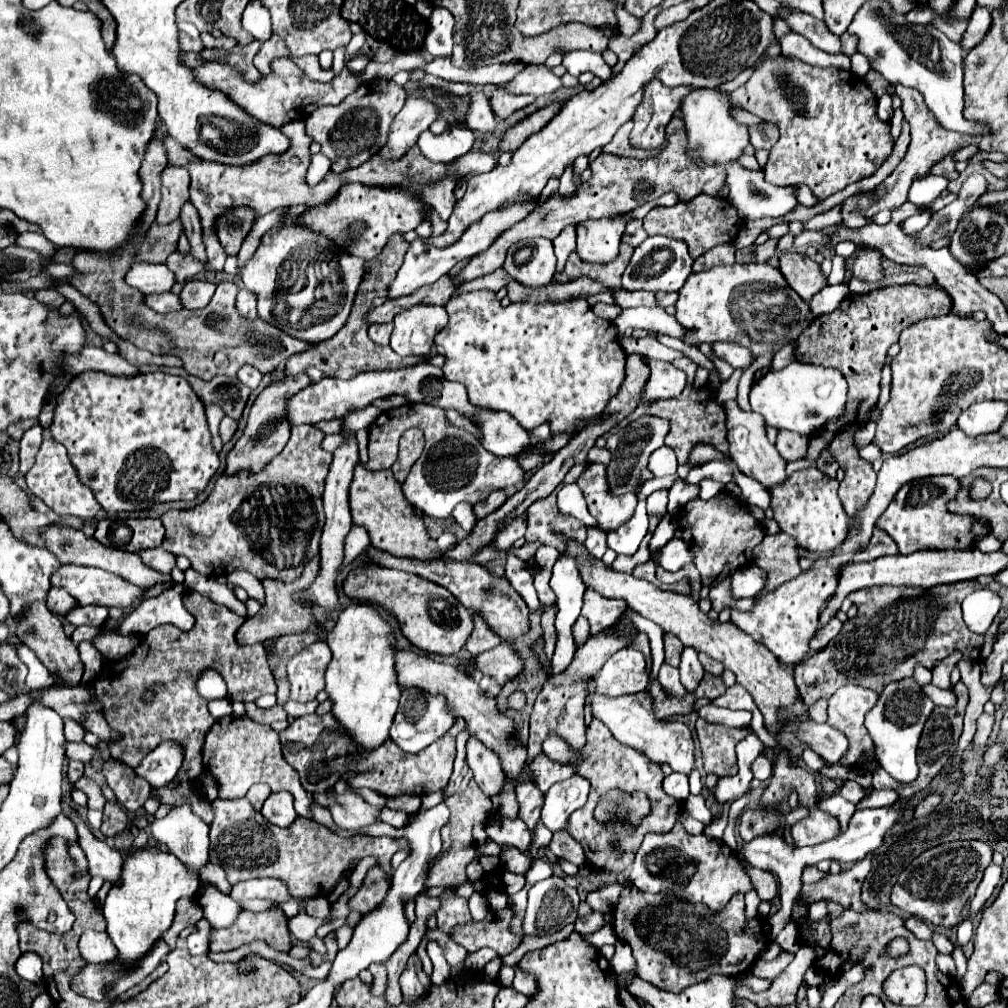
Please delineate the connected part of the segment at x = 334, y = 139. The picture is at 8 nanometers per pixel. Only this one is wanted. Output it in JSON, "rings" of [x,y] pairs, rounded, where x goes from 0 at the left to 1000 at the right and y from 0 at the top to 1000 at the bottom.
{"rings":[[[389,79],[361,81],[351,93],[333,105],[315,105],[304,117],[304,131],[319,145],[319,153],[329,159],[329,169],[339,171],[367,159],[385,141],[391,115],[399,109],[403,91]]]}

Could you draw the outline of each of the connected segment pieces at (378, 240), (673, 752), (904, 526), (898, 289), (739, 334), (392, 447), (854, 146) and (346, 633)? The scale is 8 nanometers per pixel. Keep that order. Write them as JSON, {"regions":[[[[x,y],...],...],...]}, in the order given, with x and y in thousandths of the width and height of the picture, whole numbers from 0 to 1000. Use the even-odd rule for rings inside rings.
{"regions":[[[[466,149],[464,153],[444,163],[444,175],[440,179],[423,185],[419,192],[421,200],[415,200],[415,196],[407,196],[407,192],[395,192],[391,188],[367,188],[363,185],[339,185],[339,192],[335,192],[335,196],[331,196],[327,204],[306,206],[300,218],[308,228],[313,228],[315,232],[329,236],[335,244],[347,248],[347,252],[363,252],[363,256],[371,256],[381,248],[381,244],[391,232],[401,232],[401,230],[411,228],[421,218],[419,212],[423,212],[423,208],[431,208],[438,214],[438,218],[444,218],[452,202],[450,185],[458,179],[464,179],[470,173],[486,171],[488,167],[490,167],[490,153]]],[[[585,675],[583,681],[585,681],[583,692],[587,696],[587,710],[597,714],[613,736],[639,746],[651,758],[665,758],[669,766],[685,768],[688,764],[688,734],[685,722],[671,714],[651,712],[645,687],[625,688],[617,692],[597,692],[589,688],[589,675]]],[[[923,472],[911,476],[911,492],[891,490],[889,496],[879,504],[879,508],[871,514],[869,522],[883,530],[883,534],[891,540],[893,550],[905,550],[907,546],[956,546],[964,544],[966,534],[978,530],[978,522],[970,520],[966,512],[948,512],[938,506],[938,498],[946,494],[950,488],[950,474],[946,472]],[[917,486],[917,496],[913,492]]],[[[907,282],[883,284],[875,288],[867,288],[863,292],[843,292],[835,298],[835,302],[817,313],[806,317],[802,327],[794,331],[790,339],[790,355],[794,359],[806,359],[829,365],[841,377],[841,401],[839,411],[831,417],[821,419],[813,429],[804,433],[802,456],[810,456],[815,446],[825,448],[829,458],[837,464],[839,472],[833,478],[831,492],[841,514],[847,514],[863,496],[869,482],[869,468],[865,460],[855,456],[851,444],[847,442],[847,431],[859,423],[863,409],[867,407],[873,391],[873,369],[879,357],[881,345],[891,339],[891,333],[897,325],[925,313],[942,312],[944,298],[937,288],[915,286]]],[[[728,262],[728,264],[710,264],[696,270],[687,270],[681,278],[681,284],[675,288],[675,296],[671,300],[671,317],[677,325],[683,327],[679,339],[683,343],[692,345],[694,341],[708,341],[708,339],[730,339],[734,343],[744,343],[748,347],[748,353],[754,353],[762,347],[774,347],[784,335],[790,335],[796,327],[796,321],[802,312],[802,302],[788,292],[788,288],[782,286],[782,282],[776,278],[776,272],[772,266],[764,262]],[[764,286],[772,286],[782,294],[782,300],[778,304],[760,304],[754,294],[758,290],[764,292]]],[[[403,401],[403,403],[379,409],[373,415],[373,419],[365,425],[367,454],[361,460],[361,464],[363,466],[387,465],[394,455],[399,429],[403,429],[409,423],[415,423],[421,427],[423,444],[417,456],[409,462],[403,478],[399,480],[399,488],[403,496],[411,500],[411,504],[419,506],[419,510],[427,514],[444,516],[452,500],[456,498],[474,500],[476,496],[484,494],[486,488],[494,484],[510,482],[520,472],[512,454],[490,454],[490,450],[482,448],[468,431],[444,421],[440,407],[429,405],[425,401]]],[[[778,54],[770,58],[758,58],[746,71],[744,79],[724,93],[724,103],[728,107],[742,109],[754,119],[768,121],[774,127],[774,139],[764,147],[764,157],[758,167],[760,179],[770,185],[780,185],[782,181],[800,183],[812,198],[837,188],[855,177],[865,175],[885,153],[887,137],[883,133],[883,123],[875,121],[869,113],[871,97],[857,81],[843,69],[831,67],[812,67],[798,63],[792,58],[782,58]]],[[[349,597],[335,609],[333,619],[327,625],[320,624],[329,645],[329,655],[323,663],[323,687],[331,696],[329,708],[363,744],[373,744],[387,732],[385,724],[399,687],[393,673],[391,651],[395,643],[391,623],[377,611],[371,599]]]]}

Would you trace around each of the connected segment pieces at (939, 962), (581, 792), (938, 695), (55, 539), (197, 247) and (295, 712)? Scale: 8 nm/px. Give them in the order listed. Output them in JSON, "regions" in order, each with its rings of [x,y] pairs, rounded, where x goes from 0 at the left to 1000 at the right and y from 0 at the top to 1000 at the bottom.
{"regions":[[[[931,946],[931,948],[929,948],[929,958],[931,958],[931,962],[933,962],[933,964],[940,966],[942,970],[946,970],[946,968],[948,968],[948,958],[946,958],[946,952],[944,952],[944,948]]],[[[567,770],[563,774],[552,776],[540,792],[538,815],[542,817],[542,821],[548,825],[562,823],[565,808],[581,798],[584,785],[585,777],[577,770]]],[[[927,679],[917,681],[917,685],[919,685],[919,688],[923,688],[923,692],[929,700],[938,700],[938,702],[948,700],[948,688],[944,685],[933,685]]],[[[48,522],[44,528],[42,528],[42,534],[48,542],[50,548],[54,548],[58,552],[58,556],[62,560],[77,560],[77,562],[91,562],[91,563],[101,563],[101,565],[107,565],[111,569],[117,569],[119,573],[139,581],[141,585],[147,585],[155,579],[169,579],[171,577],[171,571],[169,569],[161,569],[149,562],[145,562],[139,554],[139,550],[133,550],[133,548],[123,548],[123,546],[117,546],[117,544],[111,544],[111,542],[101,542],[97,536],[93,534],[85,534],[79,526],[73,526],[69,522]]],[[[185,200],[185,204],[181,204],[181,222],[183,222],[183,232],[188,238],[190,244],[190,254],[194,258],[198,258],[200,262],[204,262],[204,250],[202,250],[202,242],[200,242],[200,226],[198,226],[198,216],[196,210],[192,208],[192,204],[188,200]]],[[[315,694],[305,697],[296,697],[289,695],[289,699],[283,699],[283,704],[286,709],[292,712],[298,712],[298,710],[302,710],[302,708],[312,708],[312,706],[313,706],[313,702],[315,702]]]]}

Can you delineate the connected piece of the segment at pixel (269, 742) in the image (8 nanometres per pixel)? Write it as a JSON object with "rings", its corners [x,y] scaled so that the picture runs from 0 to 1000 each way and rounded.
{"rings":[[[222,710],[212,716],[204,730],[202,738],[202,758],[210,766],[210,770],[216,776],[216,792],[242,792],[246,782],[256,776],[264,776],[270,786],[276,784],[286,784],[292,790],[294,796],[294,806],[300,812],[308,812],[308,798],[304,796],[304,790],[308,790],[296,772],[296,766],[280,752],[278,740],[276,740],[276,728],[264,720],[248,714],[246,710]]]}

